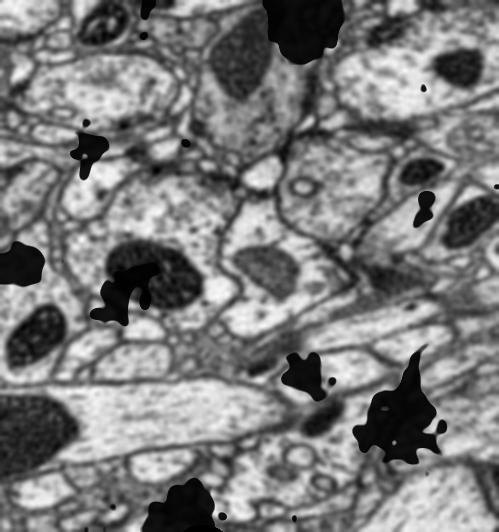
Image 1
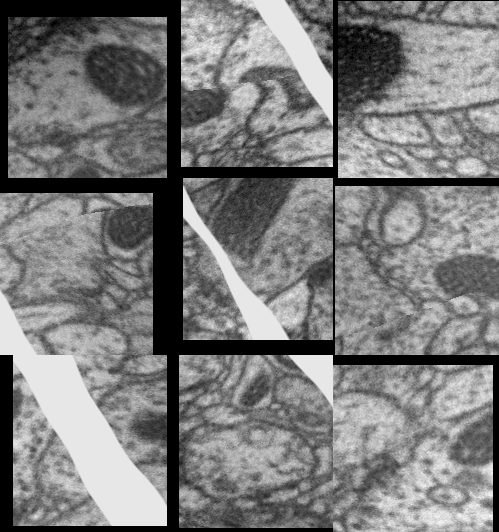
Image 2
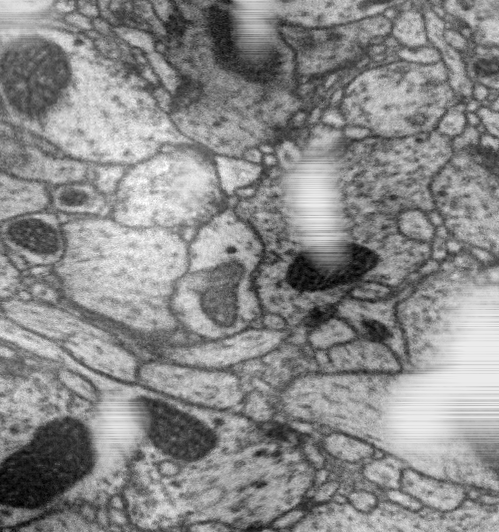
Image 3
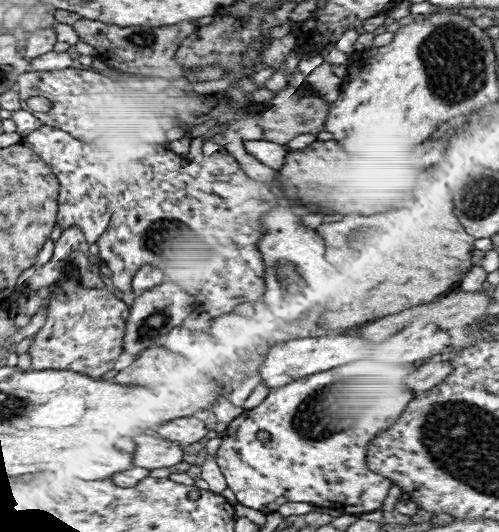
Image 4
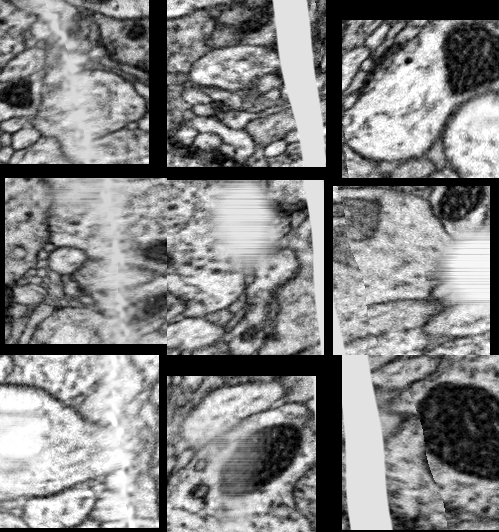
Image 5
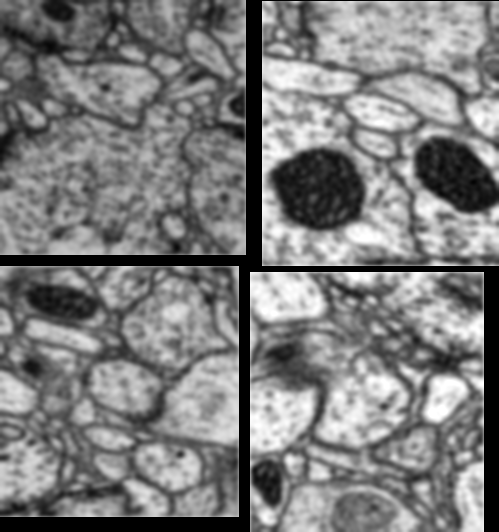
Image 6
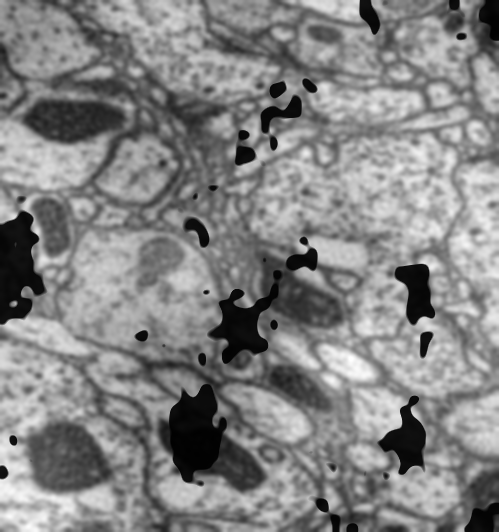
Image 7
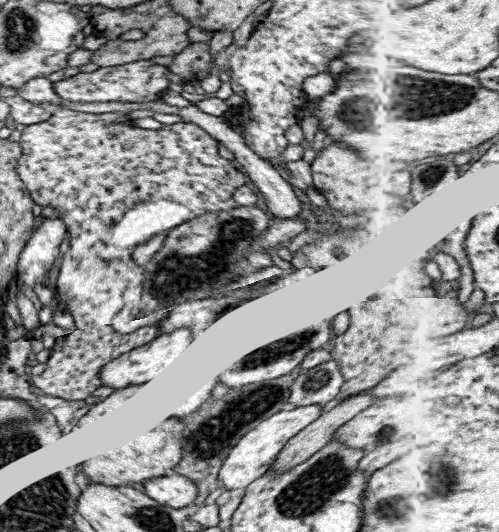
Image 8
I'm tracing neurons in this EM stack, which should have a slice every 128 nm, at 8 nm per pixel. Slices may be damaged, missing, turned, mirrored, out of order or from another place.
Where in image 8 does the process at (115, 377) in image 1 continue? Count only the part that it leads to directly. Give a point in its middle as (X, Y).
(133, 451)

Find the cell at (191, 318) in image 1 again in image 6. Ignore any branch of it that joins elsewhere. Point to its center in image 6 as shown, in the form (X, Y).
(62, 195)

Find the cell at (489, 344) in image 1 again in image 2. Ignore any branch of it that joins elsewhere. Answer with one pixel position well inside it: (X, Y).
(148, 362)

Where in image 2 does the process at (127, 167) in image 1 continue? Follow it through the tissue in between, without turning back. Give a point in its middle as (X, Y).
(402, 222)

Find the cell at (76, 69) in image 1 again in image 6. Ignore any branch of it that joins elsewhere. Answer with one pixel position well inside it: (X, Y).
(116, 91)

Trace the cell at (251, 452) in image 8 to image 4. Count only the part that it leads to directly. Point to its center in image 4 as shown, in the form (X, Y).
(305, 356)

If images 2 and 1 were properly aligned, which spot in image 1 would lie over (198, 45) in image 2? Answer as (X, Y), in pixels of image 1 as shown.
(206, 216)

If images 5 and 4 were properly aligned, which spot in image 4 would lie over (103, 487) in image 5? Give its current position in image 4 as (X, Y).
(154, 432)

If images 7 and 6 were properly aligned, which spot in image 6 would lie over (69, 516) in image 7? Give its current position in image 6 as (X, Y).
(343, 255)

